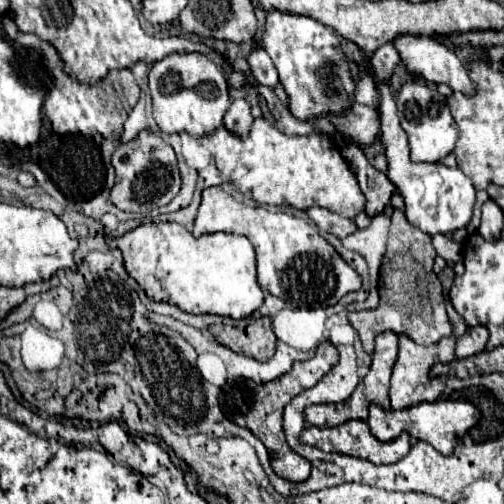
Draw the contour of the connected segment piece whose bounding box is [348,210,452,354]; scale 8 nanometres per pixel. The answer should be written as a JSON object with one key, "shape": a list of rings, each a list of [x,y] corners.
{"shape":[[[394,210],[392,226],[388,230],[386,252],[380,266],[380,302],[372,310],[348,312],[348,320],[358,332],[362,346],[368,354],[374,352],[374,338],[386,330],[392,330],[396,334],[408,334],[414,342],[426,346],[452,334],[452,326],[444,308],[442,286],[432,270],[434,258],[436,250],[432,246],[432,238],[408,224],[402,210]]]}

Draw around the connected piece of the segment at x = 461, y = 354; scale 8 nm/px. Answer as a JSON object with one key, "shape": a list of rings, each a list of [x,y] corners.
{"shape":[[[482,326],[468,328],[468,332],[460,338],[456,338],[456,358],[466,358],[482,352],[486,348],[488,332]]]}

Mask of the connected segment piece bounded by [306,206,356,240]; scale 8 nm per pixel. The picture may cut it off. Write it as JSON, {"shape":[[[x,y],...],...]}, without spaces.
{"shape":[[[308,208],[306,210],[306,214],[310,216],[310,220],[320,228],[320,230],[324,230],[324,232],[330,232],[330,234],[334,234],[336,238],[346,238],[350,232],[356,232],[356,226],[354,226],[354,222],[350,220],[350,218],[344,218],[344,216],[340,216],[340,214],[336,214],[336,212],[330,212],[330,210],[326,210],[326,208]]]}

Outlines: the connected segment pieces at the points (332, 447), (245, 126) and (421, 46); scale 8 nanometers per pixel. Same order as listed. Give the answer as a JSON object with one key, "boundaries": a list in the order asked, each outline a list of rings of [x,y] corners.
{"boundaries":[[[[348,420],[348,422],[344,422],[340,426],[334,426],[334,428],[308,426],[300,434],[300,442],[316,446],[316,448],[320,448],[324,452],[348,454],[348,456],[356,456],[356,458],[362,458],[362,460],[370,460],[374,464],[392,464],[392,462],[398,462],[410,450],[410,436],[406,432],[402,432],[398,438],[394,438],[390,442],[380,442],[378,438],[374,438],[370,434],[370,428],[368,428],[368,424],[364,420]]],[[[238,98],[230,104],[228,112],[224,114],[224,126],[230,128],[230,132],[238,134],[238,136],[246,136],[246,132],[250,132],[250,124],[252,124],[252,114],[250,114],[250,104],[244,98]]],[[[402,34],[398,38],[394,38],[394,44],[400,52],[402,62],[406,64],[406,68],[414,74],[424,78],[426,82],[434,82],[434,84],[448,84],[454,92],[462,92],[466,96],[474,96],[474,84],[464,68],[464,64],[456,58],[456,54],[452,50],[448,50],[444,44],[440,44],[436,38],[430,36],[412,36],[412,34]]]]}

